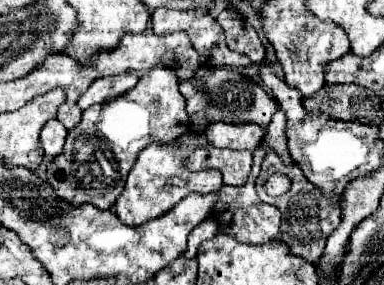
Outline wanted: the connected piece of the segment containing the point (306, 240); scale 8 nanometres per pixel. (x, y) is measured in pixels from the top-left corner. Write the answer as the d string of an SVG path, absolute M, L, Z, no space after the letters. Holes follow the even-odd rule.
M268 152L268 154L266 154L266 158L264 158L264 162L262 162L260 176L258 176L258 180L256 180L256 192L258 192L258 196L260 196L264 202L276 206L276 208L282 212L280 232L282 232L282 242L288 246L290 254L300 256L300 258L304 258L304 260L310 262L310 264L316 264L316 262L320 260L320 256L324 254L324 246L326 246L328 236L330 236L330 234L338 228L338 224L340 224L340 208L336 208L334 204L330 204L328 198L324 198L324 196L304 178L304 174L302 174L302 170L298 168L298 164L294 164L294 166L284 166L282 160L278 160L278 154L276 154L276 152ZM272 174L284 174L284 176L290 178L292 186L290 186L290 190L288 190L286 194L276 196L276 198L272 198L272 196L266 194L264 184L268 182L268 178L270 178Z

